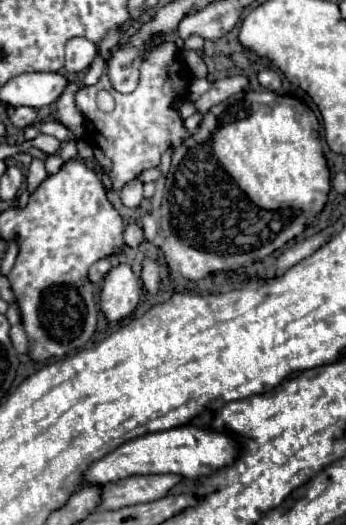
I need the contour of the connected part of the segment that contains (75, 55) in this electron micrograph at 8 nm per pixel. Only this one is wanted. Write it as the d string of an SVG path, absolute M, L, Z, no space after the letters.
M74 37L66 43L66 65L64 69L68 73L80 73L80 71L86 71L90 67L90 63L94 61L98 53L98 47L84 39L84 37Z

